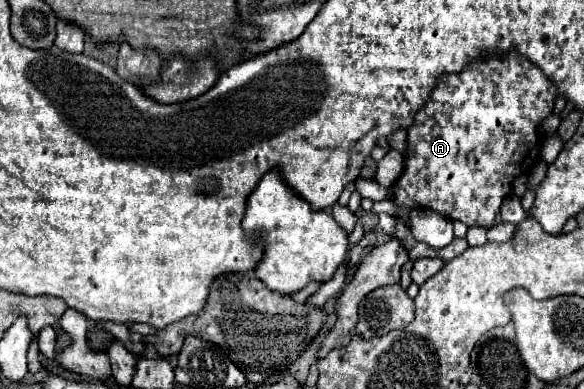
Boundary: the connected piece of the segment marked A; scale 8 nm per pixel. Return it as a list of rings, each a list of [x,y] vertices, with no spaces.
[[[508,53],[508,57],[480,57],[480,61],[474,61],[468,69],[440,77],[436,89],[432,89],[432,97],[424,103],[424,109],[416,113],[414,125],[406,129],[408,147],[404,171],[392,185],[392,201],[398,205],[394,215],[410,227],[412,209],[430,209],[450,221],[490,229],[504,197],[512,191],[512,181],[528,173],[540,159],[540,127],[552,113],[554,99],[556,85],[552,85],[536,65],[530,65],[526,57],[520,57],[520,53]]]

